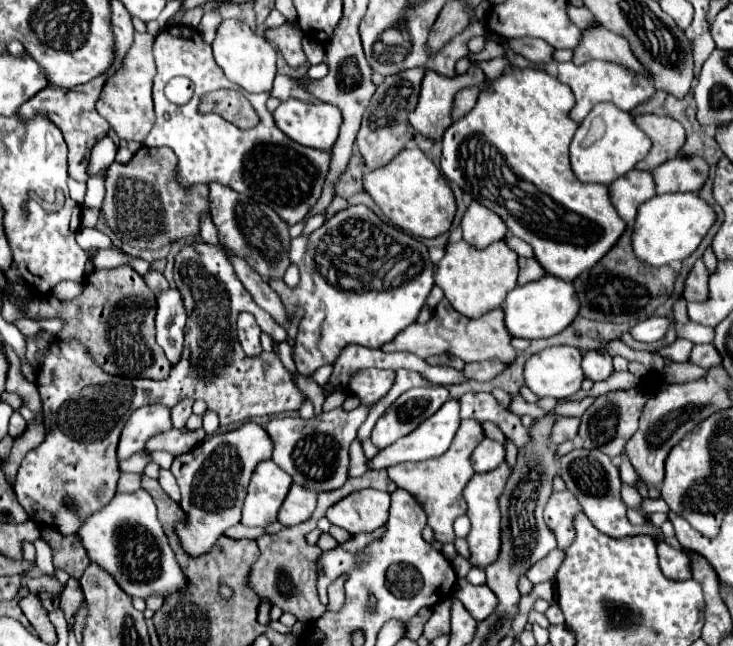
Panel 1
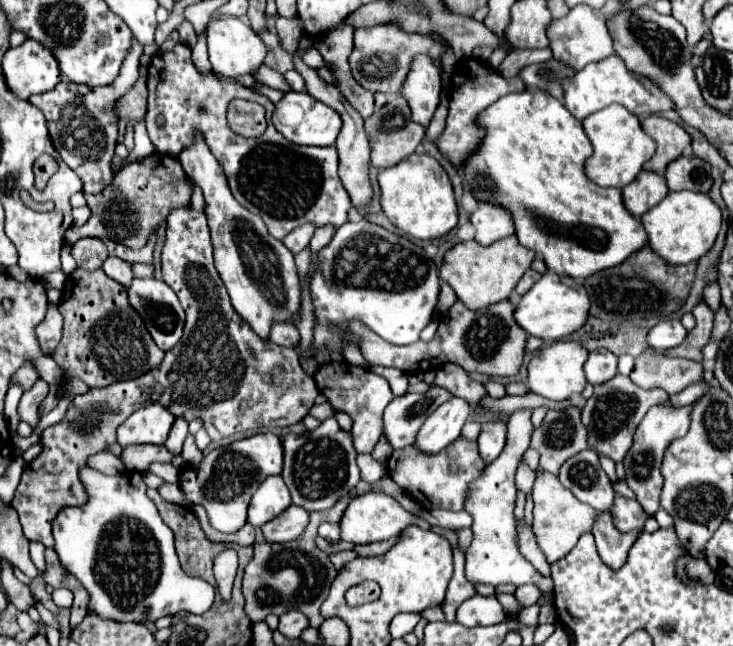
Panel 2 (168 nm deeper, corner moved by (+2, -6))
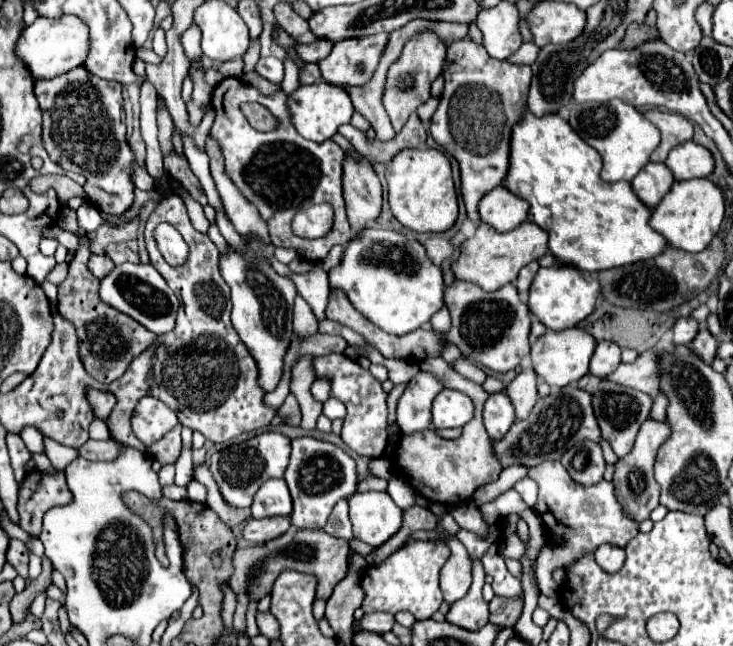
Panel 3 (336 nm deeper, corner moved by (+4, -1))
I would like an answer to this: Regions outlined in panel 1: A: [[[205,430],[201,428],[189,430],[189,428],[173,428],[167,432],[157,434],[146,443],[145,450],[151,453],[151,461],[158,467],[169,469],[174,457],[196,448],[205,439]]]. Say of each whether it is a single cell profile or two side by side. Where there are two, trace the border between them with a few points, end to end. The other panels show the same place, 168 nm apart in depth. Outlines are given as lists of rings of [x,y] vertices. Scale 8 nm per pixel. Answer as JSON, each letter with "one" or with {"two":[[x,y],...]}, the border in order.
{"A":{"two":[[150,452],[164,450],[175,456]]}}

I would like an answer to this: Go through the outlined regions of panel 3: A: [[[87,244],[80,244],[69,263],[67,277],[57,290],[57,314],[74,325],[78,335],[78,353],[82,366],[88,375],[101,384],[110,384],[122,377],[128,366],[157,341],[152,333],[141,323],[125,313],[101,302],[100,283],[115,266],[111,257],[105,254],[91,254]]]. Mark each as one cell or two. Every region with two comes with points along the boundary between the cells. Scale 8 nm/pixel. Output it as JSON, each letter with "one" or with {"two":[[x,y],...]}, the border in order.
{"A":{"two":[[91,254],[87,261],[87,267],[101,279]]}}

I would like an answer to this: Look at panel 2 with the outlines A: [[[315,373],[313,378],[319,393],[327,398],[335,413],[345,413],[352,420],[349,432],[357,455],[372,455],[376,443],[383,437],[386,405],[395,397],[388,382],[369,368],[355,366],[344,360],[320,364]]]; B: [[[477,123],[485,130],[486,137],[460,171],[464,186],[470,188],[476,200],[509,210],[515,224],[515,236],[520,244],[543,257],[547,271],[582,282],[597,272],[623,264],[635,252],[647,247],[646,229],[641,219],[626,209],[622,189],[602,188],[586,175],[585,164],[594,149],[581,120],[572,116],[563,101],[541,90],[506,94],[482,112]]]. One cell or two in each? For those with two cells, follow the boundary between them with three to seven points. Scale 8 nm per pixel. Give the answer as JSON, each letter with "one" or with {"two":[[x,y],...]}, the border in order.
{"A":"one","B":"one"}

